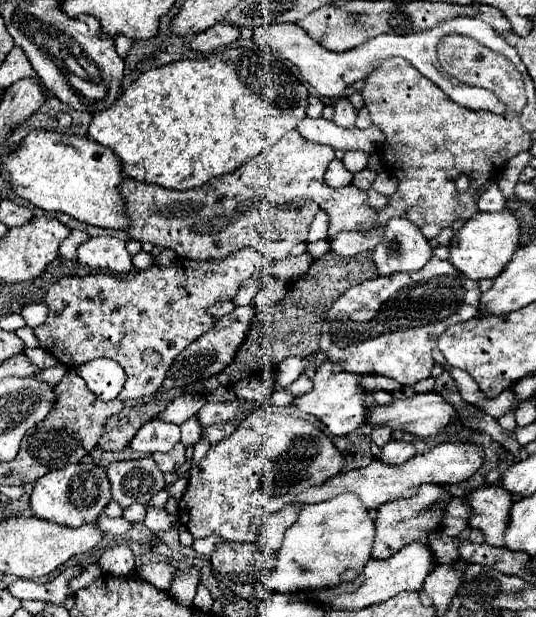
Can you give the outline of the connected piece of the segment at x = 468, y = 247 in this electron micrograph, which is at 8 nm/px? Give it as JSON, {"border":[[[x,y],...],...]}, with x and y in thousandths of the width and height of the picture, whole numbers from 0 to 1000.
{"border":[[[948,340],[922,344],[922,347],[888,344],[884,353],[869,357],[869,363],[843,386],[840,425],[877,454],[925,451],[944,434],[955,412],[963,408],[966,389],[970,389],[970,363]]]}

